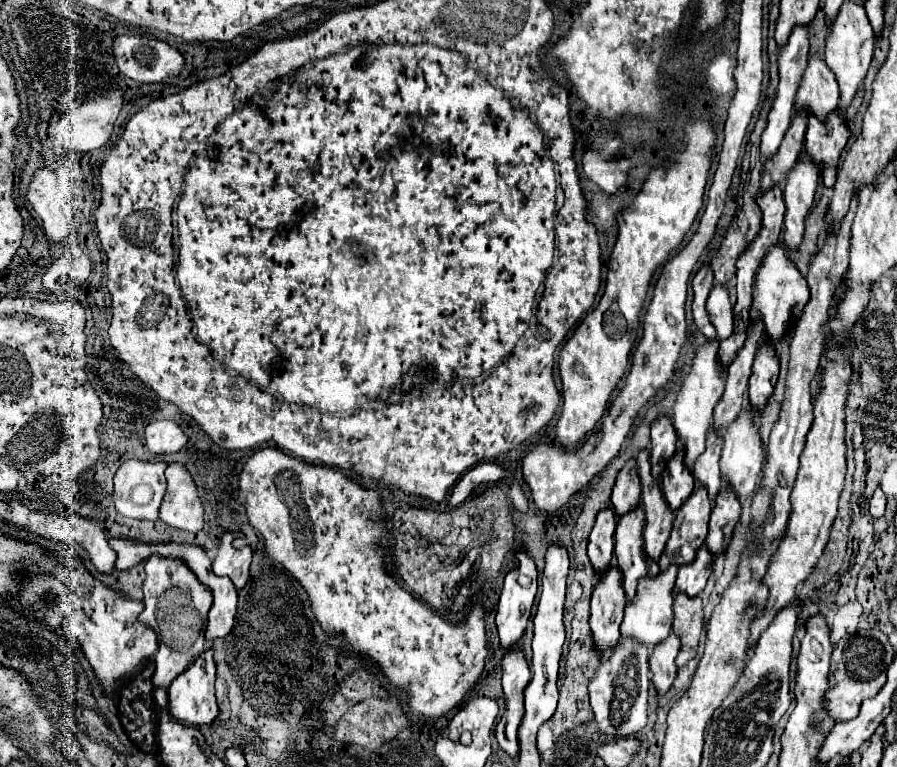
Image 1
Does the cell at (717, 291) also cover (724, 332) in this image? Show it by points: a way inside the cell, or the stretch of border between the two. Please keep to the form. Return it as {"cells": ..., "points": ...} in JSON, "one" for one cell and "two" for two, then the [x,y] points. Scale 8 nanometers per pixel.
{"cells":"one","points":[[725,318]]}

